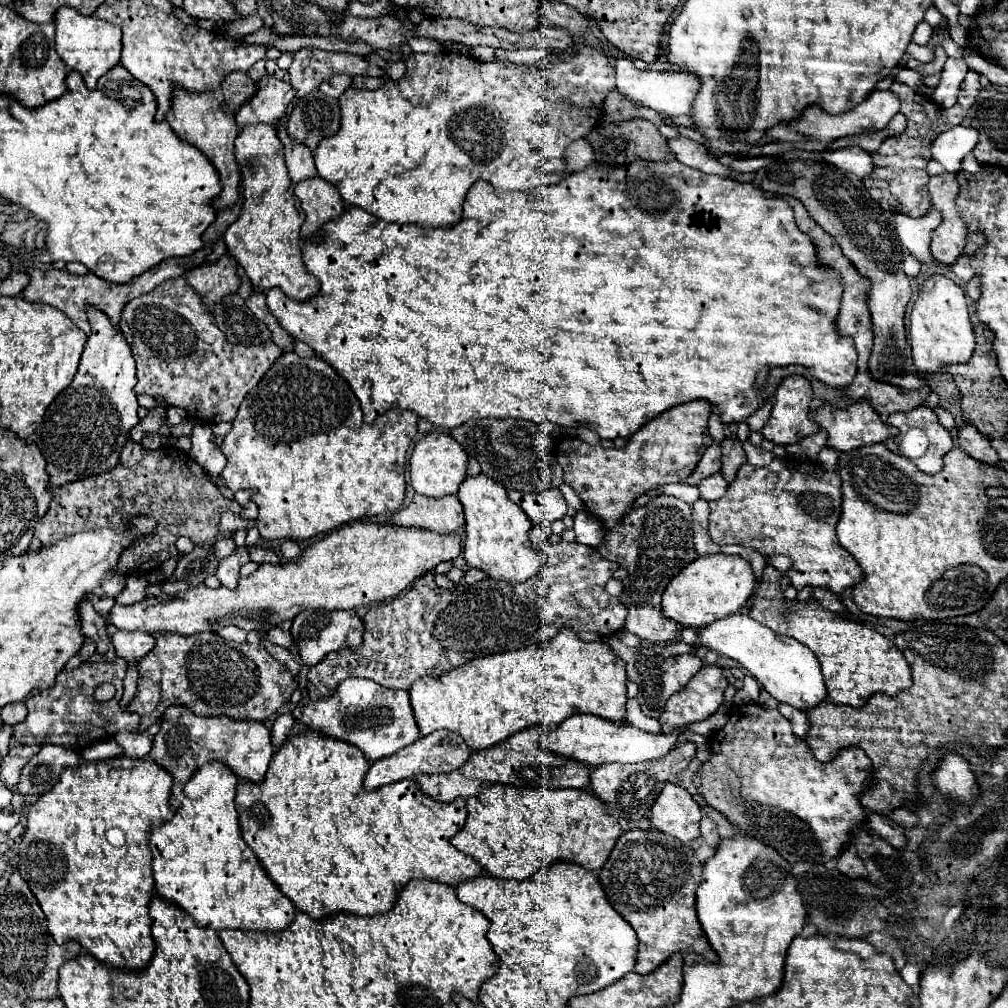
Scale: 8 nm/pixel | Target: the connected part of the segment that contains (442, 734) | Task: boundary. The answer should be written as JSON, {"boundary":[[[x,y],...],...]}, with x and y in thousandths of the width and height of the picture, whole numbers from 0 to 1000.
{"boundary":[[[434,724],[430,728],[418,730],[414,736],[410,736],[408,740],[402,740],[400,744],[392,746],[390,750],[378,752],[374,756],[368,758],[366,766],[362,768],[362,780],[364,782],[376,782],[382,778],[390,778],[402,772],[410,772],[414,768],[436,768],[436,766],[447,766],[457,762],[465,750],[467,750],[467,742],[463,740],[463,736],[459,732],[455,732],[451,726],[443,726],[443,724]]]}

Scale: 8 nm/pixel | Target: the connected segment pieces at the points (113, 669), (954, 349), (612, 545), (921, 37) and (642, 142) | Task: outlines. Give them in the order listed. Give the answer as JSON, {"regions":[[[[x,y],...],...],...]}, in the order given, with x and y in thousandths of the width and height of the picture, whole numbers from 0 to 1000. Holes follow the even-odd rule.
{"regions":[[[[116,651],[114,657],[80,657],[70,667],[61,667],[55,675],[55,681],[31,690],[25,698],[29,702],[29,708],[23,716],[13,718],[13,732],[19,738],[59,738],[76,746],[82,746],[86,740],[108,734],[116,726],[136,726],[140,720],[138,708],[124,706],[118,702],[118,694],[122,688],[122,673],[126,667],[126,657]],[[102,677],[108,677],[116,683],[114,692],[108,696],[96,696],[94,694],[94,683]]],[[[924,272],[918,276],[904,308],[902,331],[906,359],[912,369],[932,369],[938,365],[938,361],[959,359],[967,345],[967,333],[961,319],[961,306],[955,286],[936,272]]],[[[650,492],[644,500],[624,508],[610,524],[602,526],[592,548],[624,567],[618,575],[618,589],[614,591],[624,605],[620,625],[632,629],[636,633],[636,641],[662,639],[670,635],[672,619],[658,611],[656,589],[666,573],[691,554],[688,542],[686,502],[670,492]]],[[[912,22],[908,28],[908,34],[906,34],[906,42],[912,46],[918,46],[924,38],[924,32],[926,32],[926,28],[920,22]]],[[[626,117],[610,127],[598,127],[598,123],[590,125],[590,129],[582,135],[582,139],[590,147],[590,161],[594,163],[624,163],[632,157],[636,159],[668,159],[670,153],[666,153],[662,137],[652,129],[652,125],[640,117]]]]}

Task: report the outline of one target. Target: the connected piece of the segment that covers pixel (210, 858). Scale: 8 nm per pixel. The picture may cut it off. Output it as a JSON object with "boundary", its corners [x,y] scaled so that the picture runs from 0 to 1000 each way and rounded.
{"boundary":[[[217,754],[197,762],[193,770],[184,778],[184,792],[174,804],[172,812],[166,817],[160,817],[158,821],[148,825],[148,839],[152,845],[152,871],[154,871],[154,885],[180,899],[184,905],[188,905],[197,919],[209,919],[213,923],[221,921],[237,921],[237,923],[267,923],[275,925],[289,917],[293,899],[281,885],[277,885],[277,879],[265,869],[263,861],[257,857],[257,851],[245,835],[239,829],[235,804],[233,804],[233,782],[235,782],[235,770],[225,762],[225,758],[217,758]]]}

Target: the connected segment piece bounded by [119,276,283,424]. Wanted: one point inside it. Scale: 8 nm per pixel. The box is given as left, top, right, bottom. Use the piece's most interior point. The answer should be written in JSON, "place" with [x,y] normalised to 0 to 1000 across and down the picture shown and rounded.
{"place":[197,367]}

